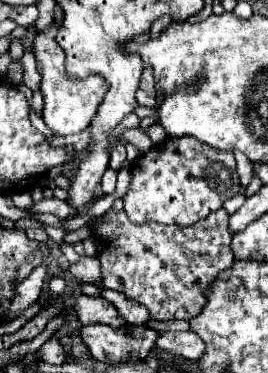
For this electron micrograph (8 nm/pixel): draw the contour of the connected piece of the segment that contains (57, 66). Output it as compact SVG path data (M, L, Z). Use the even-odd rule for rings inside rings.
M52 22L44 32L34 34L34 54L38 60L38 70L42 74L40 90L44 94L44 122L50 126L56 134L80 134L86 126L90 126L92 116L96 116L96 108L100 106L100 100L104 100L104 92L108 92L108 86L100 76L88 76L88 80L72 80L66 74L64 62L66 54L56 42L58 24Z

